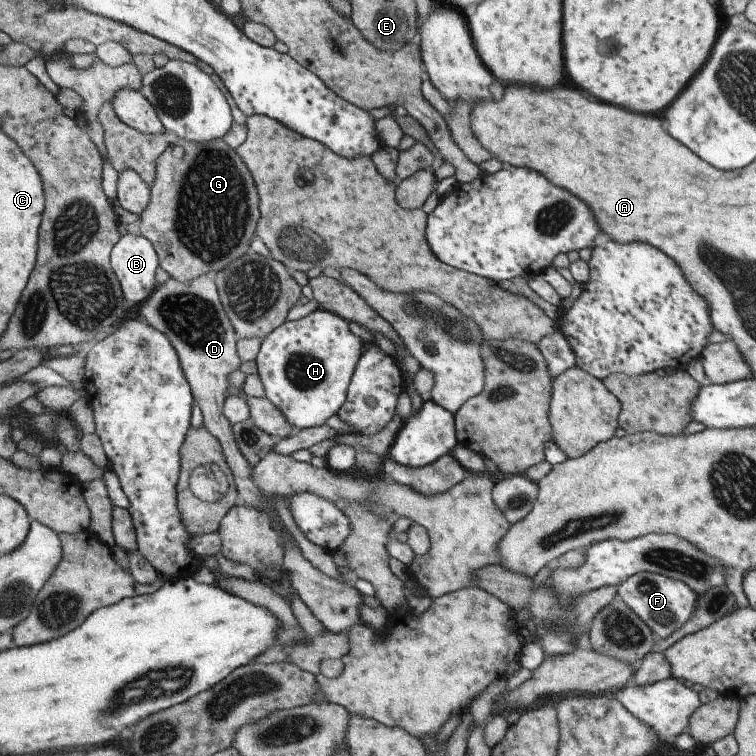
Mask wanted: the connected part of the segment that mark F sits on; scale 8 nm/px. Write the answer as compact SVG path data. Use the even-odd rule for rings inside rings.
M639 572L616 586L616 595L647 626L655 639L667 638L689 619L695 608L695 595L683 582L667 576Z

